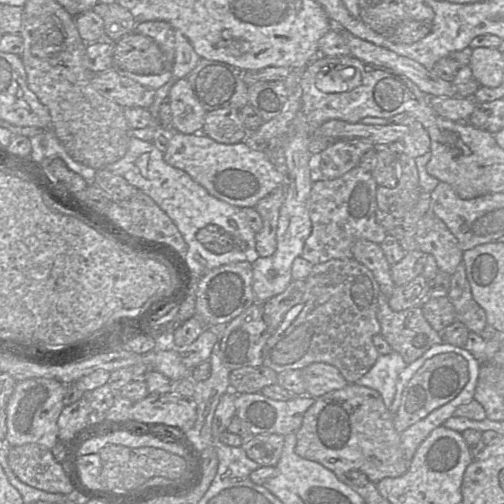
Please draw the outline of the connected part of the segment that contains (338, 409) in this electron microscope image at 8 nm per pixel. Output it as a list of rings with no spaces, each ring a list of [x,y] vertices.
[[[357,383],[316,398],[305,412],[296,437],[297,455],[320,463],[337,476],[360,471],[376,484],[387,477],[400,477],[409,468],[400,433],[394,427],[394,414],[385,406],[379,392]]]

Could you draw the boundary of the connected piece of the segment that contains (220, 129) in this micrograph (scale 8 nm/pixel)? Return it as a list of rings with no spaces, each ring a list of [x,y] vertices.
[[[220,108],[207,112],[201,133],[227,145],[240,143],[249,134],[241,121],[239,109],[236,108]]]

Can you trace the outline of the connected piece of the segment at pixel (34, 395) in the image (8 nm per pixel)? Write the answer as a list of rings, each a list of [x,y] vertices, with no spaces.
[[[31,378],[18,381],[10,396],[6,407],[7,435],[5,443],[10,447],[35,443],[51,450],[58,442],[58,418],[64,408],[63,398],[66,393],[66,385],[53,379]]]

